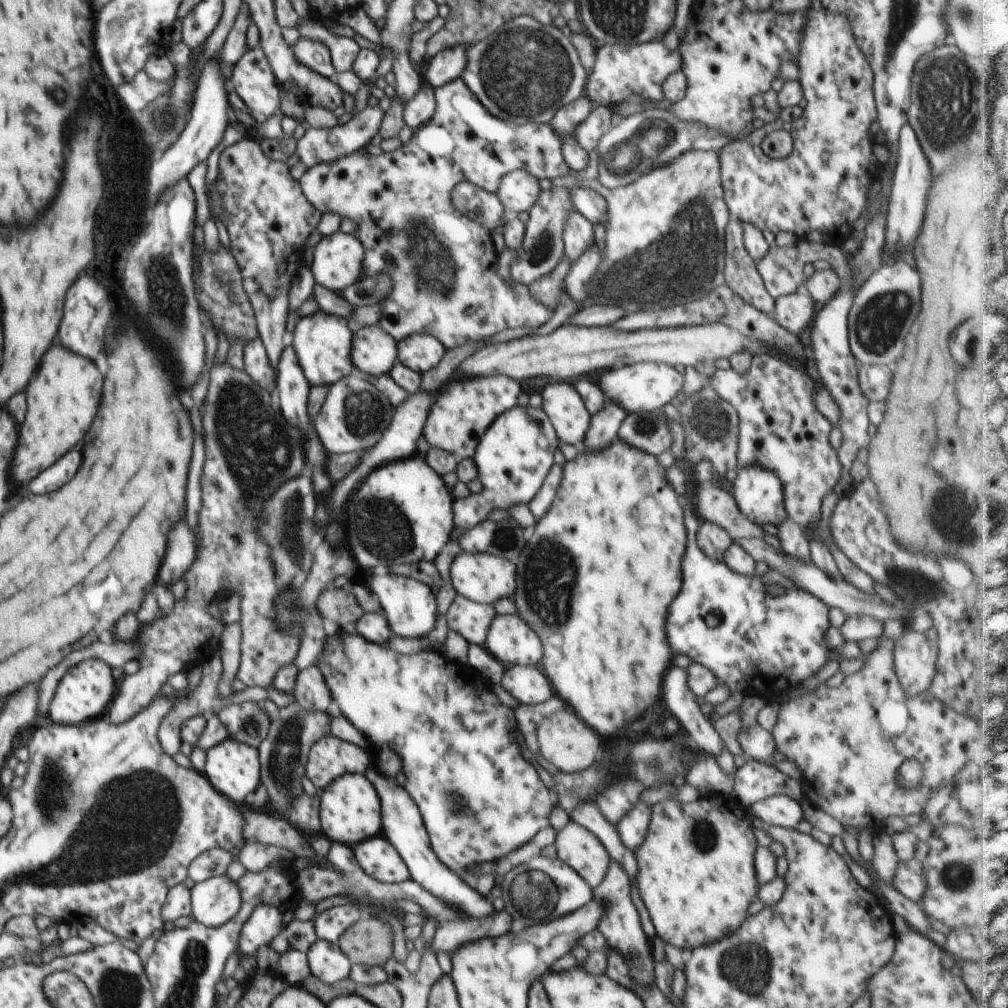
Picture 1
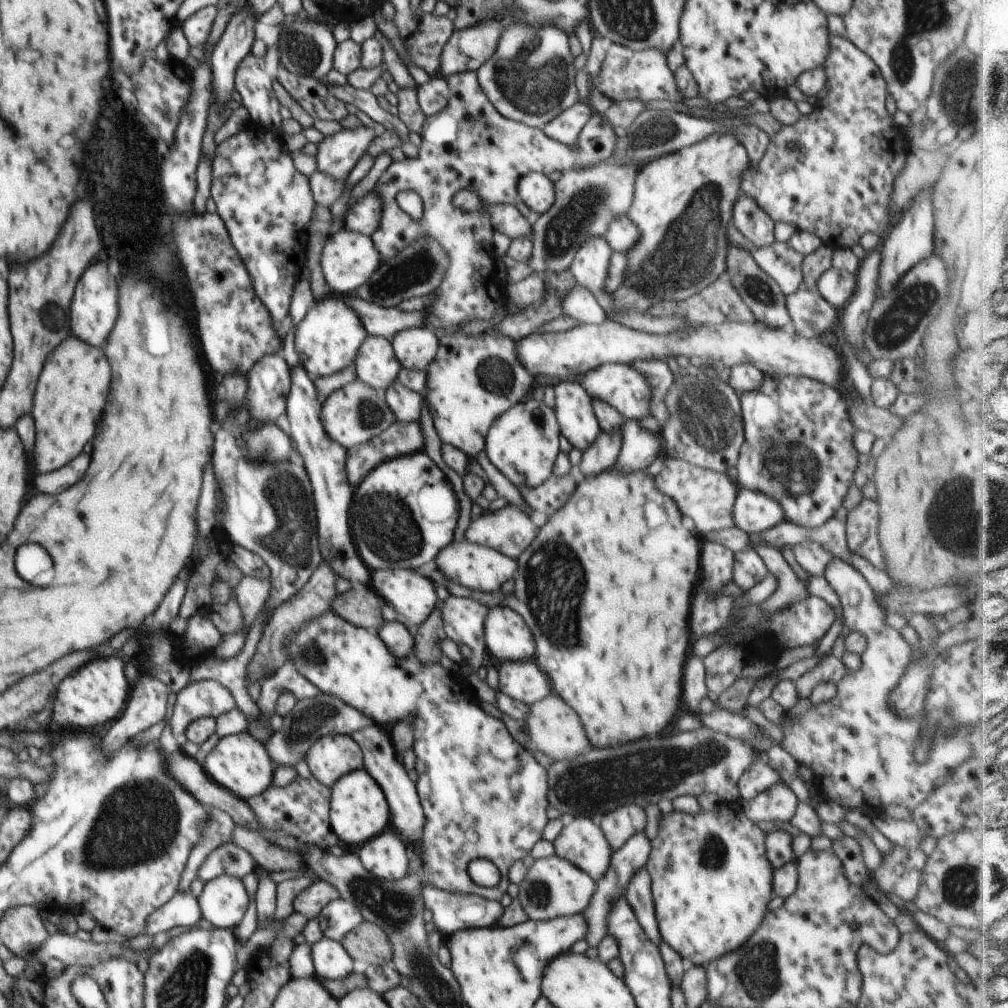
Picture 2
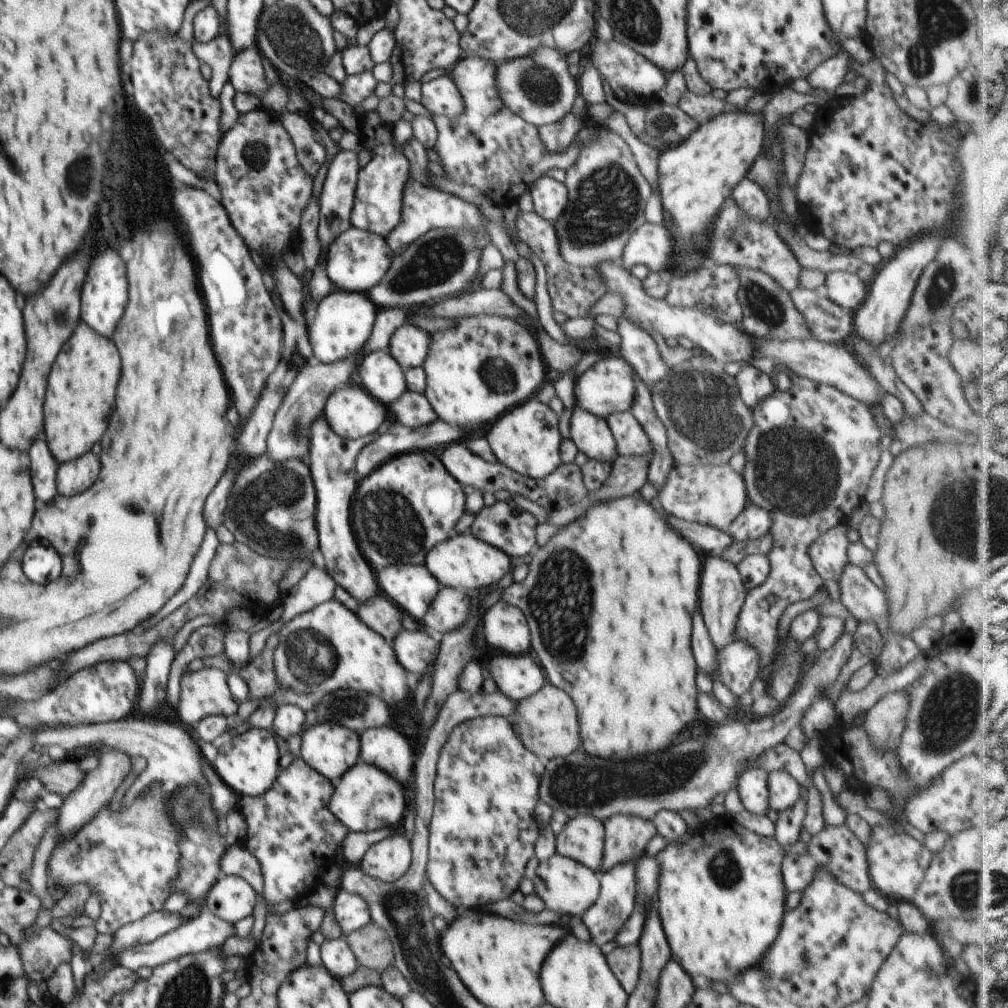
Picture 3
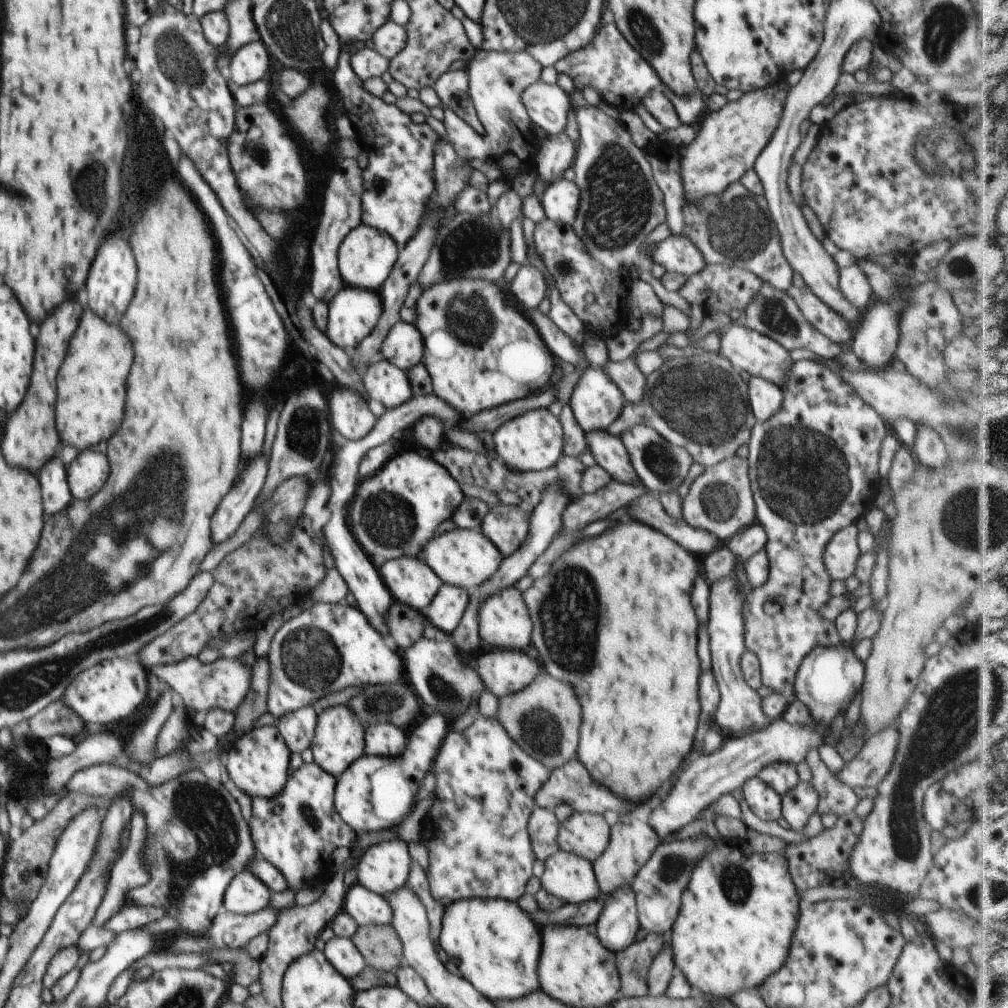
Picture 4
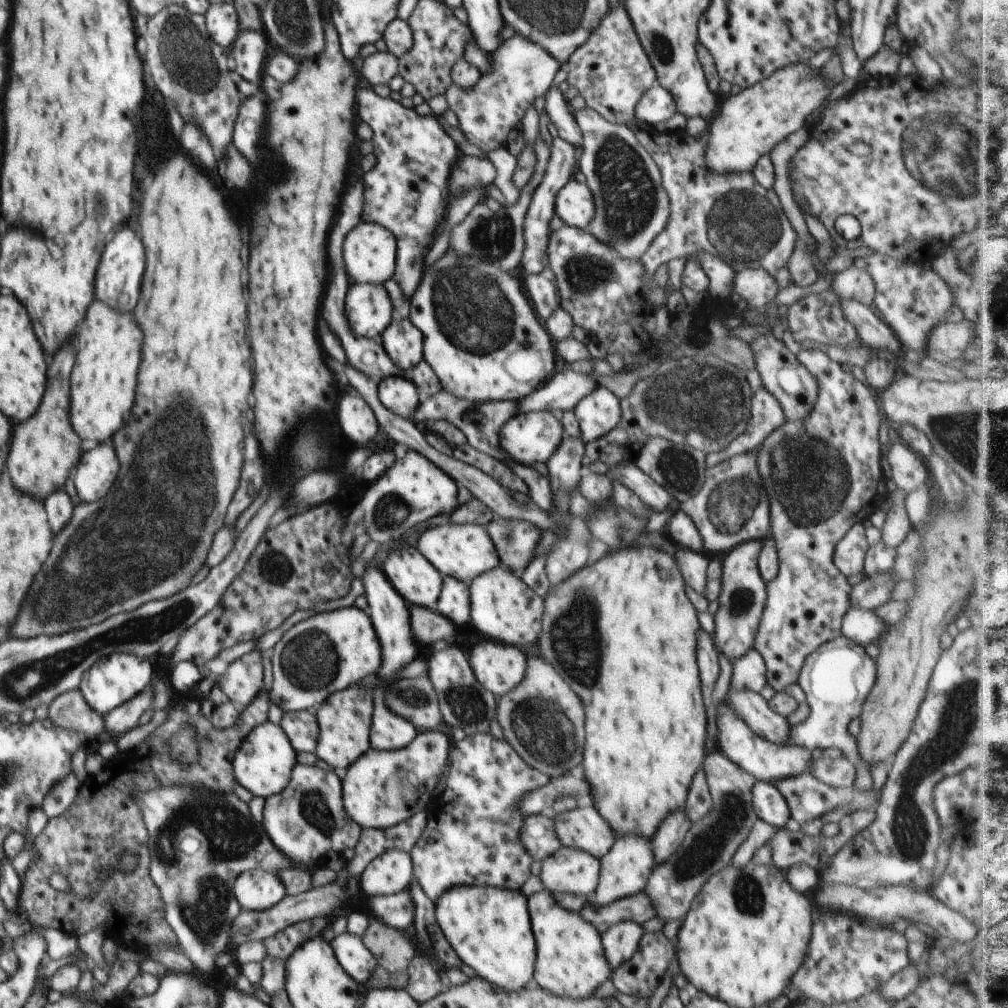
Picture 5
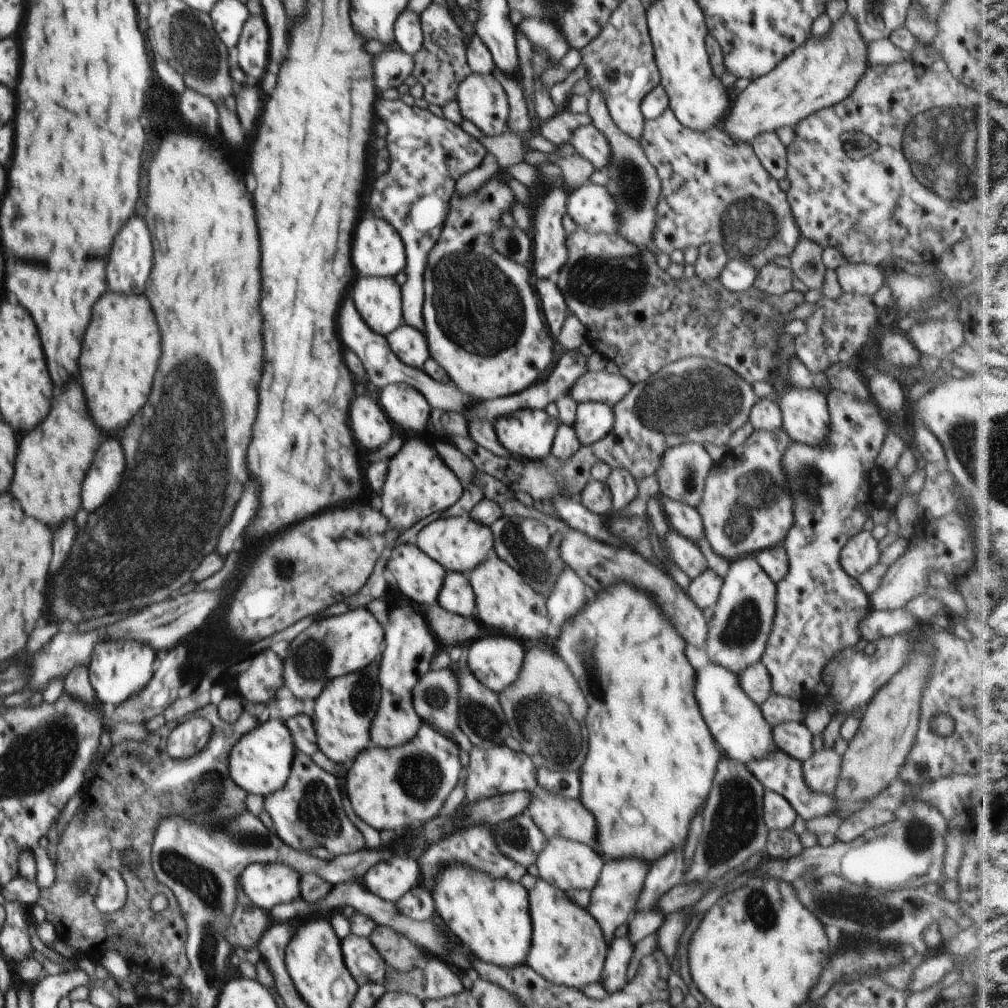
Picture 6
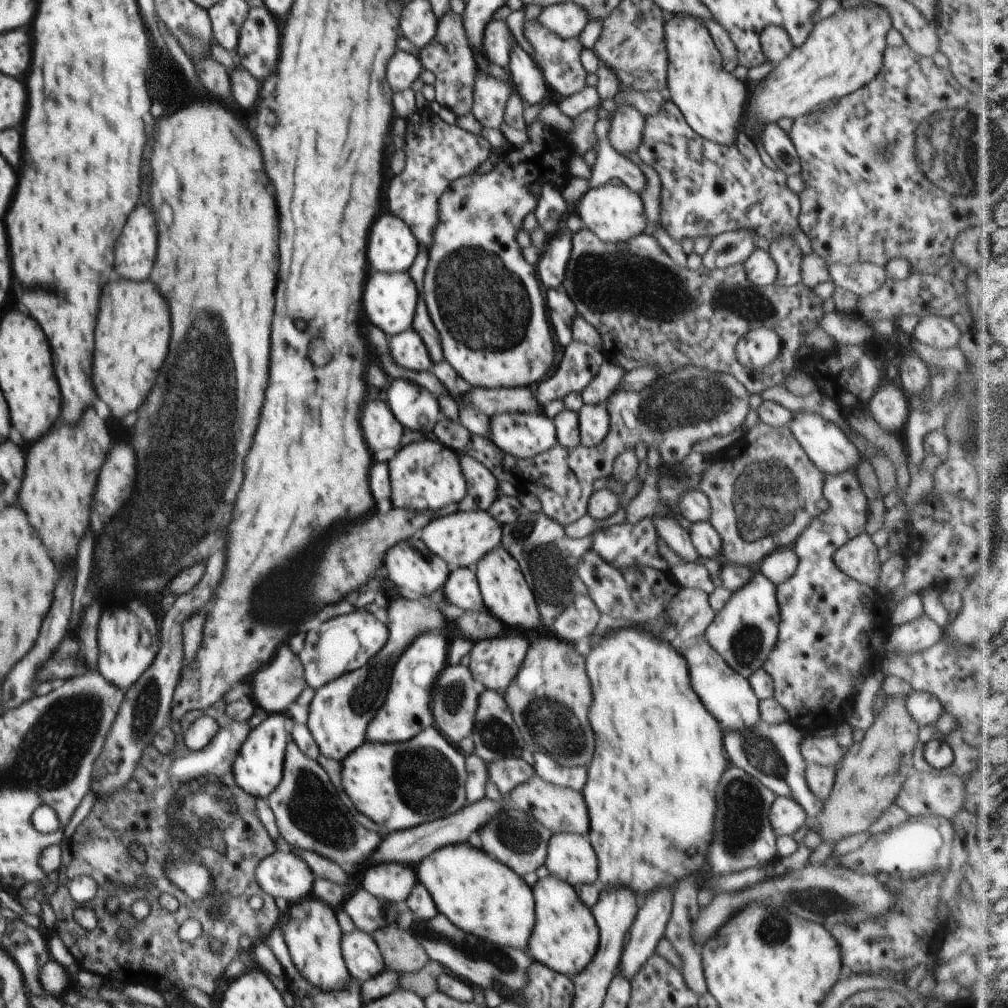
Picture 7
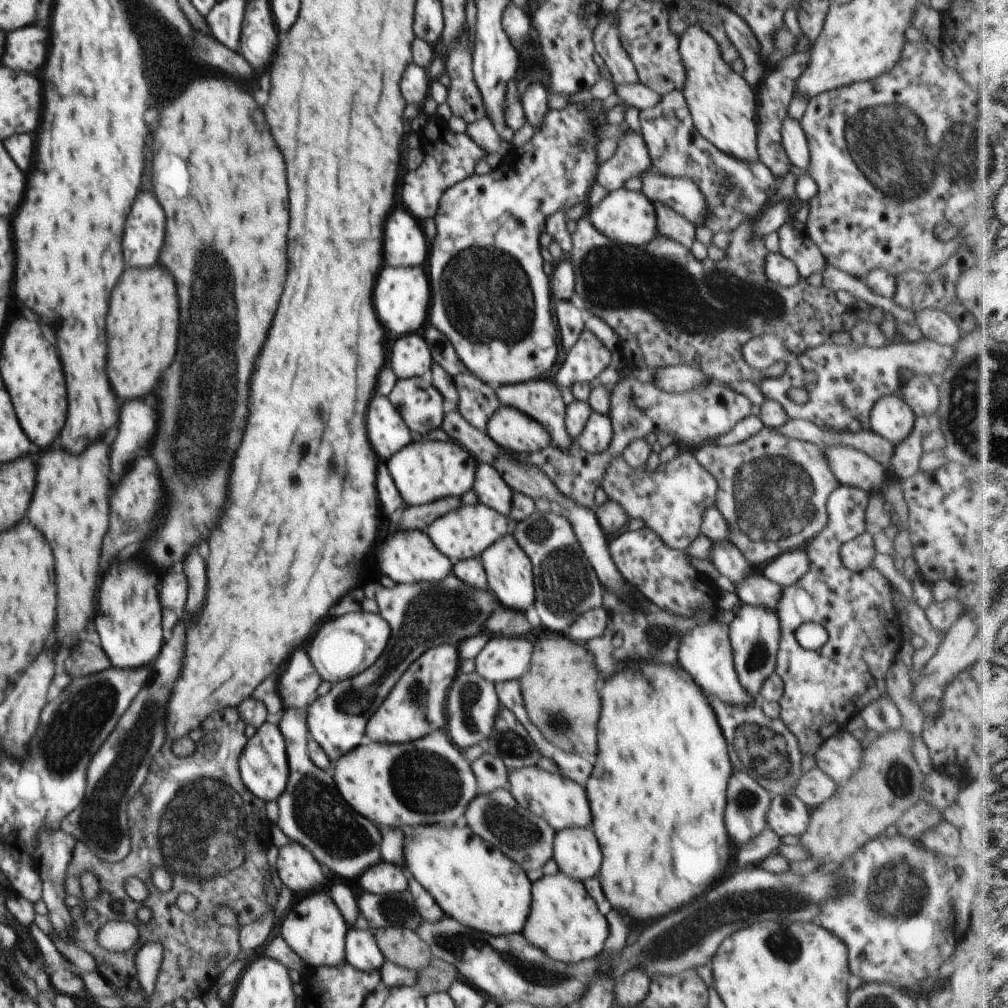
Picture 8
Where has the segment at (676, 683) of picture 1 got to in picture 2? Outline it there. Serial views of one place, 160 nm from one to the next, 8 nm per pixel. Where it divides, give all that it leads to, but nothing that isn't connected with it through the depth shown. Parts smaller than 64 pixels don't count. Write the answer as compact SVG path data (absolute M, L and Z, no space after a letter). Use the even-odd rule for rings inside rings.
M690 654L684 668L684 702L690 706L690 712L699 716L699 706L707 696L706 673L703 658Z

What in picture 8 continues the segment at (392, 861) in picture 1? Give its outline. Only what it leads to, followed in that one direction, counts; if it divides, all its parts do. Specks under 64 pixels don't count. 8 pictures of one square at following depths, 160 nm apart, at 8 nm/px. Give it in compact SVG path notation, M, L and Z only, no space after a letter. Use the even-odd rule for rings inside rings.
M380 861L366 869L356 880L366 893L385 895L404 892L409 888L410 876L399 866Z

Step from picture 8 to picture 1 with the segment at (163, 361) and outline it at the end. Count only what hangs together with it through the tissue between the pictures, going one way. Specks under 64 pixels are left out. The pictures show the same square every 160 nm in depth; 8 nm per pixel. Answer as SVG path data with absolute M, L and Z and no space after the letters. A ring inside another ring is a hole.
M62 343L50 346L44 353L36 378L26 386L28 412L24 426L20 428L14 462L10 466L16 482L28 484L86 436L100 404L102 380L102 374L90 358L70 352Z

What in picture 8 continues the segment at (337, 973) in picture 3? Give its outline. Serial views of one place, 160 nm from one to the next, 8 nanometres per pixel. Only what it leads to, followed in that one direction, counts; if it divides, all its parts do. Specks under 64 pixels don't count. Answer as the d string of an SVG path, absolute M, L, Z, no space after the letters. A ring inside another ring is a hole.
M350 928L345 938L345 960L355 969L371 971L379 970L385 956L372 931Z

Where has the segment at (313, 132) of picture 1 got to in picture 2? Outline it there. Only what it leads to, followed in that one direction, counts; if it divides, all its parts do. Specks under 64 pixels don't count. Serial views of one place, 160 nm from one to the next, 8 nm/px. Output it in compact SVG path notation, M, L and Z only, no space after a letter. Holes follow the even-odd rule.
M365 126L325 136L324 141L317 144L319 151L315 157L318 170L331 179L346 181L375 136L375 130Z

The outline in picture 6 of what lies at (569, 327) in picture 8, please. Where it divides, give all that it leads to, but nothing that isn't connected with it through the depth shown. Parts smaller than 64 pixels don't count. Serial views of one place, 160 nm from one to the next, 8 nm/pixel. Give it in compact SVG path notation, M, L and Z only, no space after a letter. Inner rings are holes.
M538 279L536 284L538 296L540 296L540 304L546 316L546 324L548 330L555 339L560 334L562 325L568 315L568 308L564 300L562 292L556 283L552 283L549 279Z

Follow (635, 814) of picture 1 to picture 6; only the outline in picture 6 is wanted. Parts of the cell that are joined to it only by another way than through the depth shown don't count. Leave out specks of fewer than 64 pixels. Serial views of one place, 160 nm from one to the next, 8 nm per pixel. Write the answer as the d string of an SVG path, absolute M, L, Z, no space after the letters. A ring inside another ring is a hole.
M614 937L609 944L600 977L600 983L608 994L621 991L630 982L626 977L626 970L630 966L632 953L633 944L629 937Z

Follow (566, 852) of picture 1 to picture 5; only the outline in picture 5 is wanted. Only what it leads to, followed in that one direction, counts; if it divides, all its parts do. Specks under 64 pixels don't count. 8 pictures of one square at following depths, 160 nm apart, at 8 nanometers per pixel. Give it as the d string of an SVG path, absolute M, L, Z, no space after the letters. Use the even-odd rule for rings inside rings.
M594 806L552 814L552 820L562 846L586 851L599 859L610 852L616 841L614 832Z

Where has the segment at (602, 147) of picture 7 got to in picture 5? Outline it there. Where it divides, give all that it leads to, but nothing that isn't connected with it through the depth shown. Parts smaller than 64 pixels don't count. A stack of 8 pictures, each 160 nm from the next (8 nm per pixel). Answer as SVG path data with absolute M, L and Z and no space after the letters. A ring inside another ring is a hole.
M550 87L546 94L545 108L550 116L551 123L557 126L560 137L573 147L583 144L583 132L576 122L569 102L556 87Z

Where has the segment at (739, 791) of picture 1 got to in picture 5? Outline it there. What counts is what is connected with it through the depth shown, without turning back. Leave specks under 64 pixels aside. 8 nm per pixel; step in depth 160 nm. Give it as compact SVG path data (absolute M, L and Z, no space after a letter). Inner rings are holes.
M756 781L752 794L753 807L760 819L776 829L786 827L791 812L786 799L772 783Z

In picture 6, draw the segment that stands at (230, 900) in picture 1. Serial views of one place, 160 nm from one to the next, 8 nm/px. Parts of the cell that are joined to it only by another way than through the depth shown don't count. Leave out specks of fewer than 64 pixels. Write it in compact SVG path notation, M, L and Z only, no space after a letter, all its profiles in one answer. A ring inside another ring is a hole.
M284 863L249 864L240 882L253 904L268 912L277 904L301 898L301 876Z

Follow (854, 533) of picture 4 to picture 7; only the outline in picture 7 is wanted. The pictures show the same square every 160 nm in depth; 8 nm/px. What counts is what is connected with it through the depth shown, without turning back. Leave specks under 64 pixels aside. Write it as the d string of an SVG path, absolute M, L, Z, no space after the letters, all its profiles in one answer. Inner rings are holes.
M864 532L843 544L833 556L836 566L850 578L875 589L880 582L879 548Z

